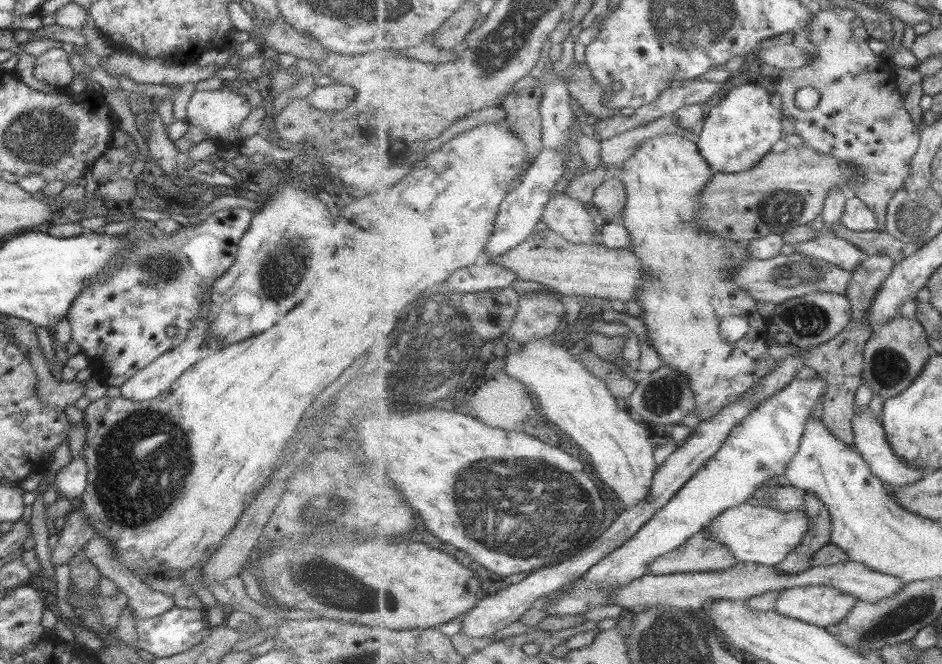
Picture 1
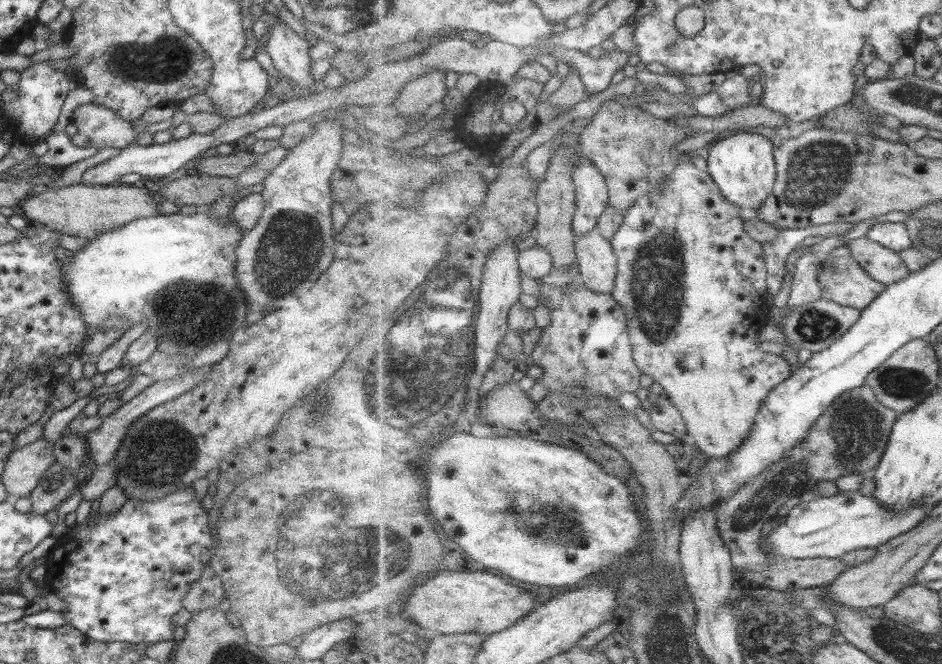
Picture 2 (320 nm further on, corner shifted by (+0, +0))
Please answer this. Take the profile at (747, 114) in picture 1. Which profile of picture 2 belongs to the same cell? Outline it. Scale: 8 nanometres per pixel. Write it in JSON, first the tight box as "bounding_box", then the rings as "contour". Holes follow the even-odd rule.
{"bounding_box":[706,131,778,212],"contour":[[[737,131],[714,143],[709,149],[706,167],[727,200],[742,209],[751,208],[757,212],[774,191],[777,182],[778,168],[774,150],[771,137],[763,136],[763,132]]]}

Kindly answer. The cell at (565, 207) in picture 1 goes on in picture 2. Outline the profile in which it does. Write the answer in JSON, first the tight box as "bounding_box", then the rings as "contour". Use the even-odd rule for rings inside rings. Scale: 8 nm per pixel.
{"bounding_box":[576,228,618,294],"contour":[[[595,228],[576,237],[577,279],[596,293],[612,294],[618,275],[618,256],[612,241]]]}

